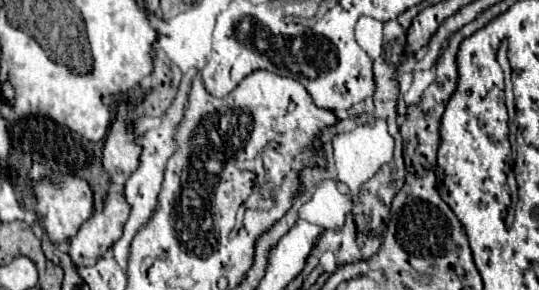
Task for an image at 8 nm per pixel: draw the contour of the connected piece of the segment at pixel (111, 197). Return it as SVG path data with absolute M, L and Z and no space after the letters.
M110 184L104 208L94 212L88 222L80 226L80 230L68 240L74 266L90 266L120 238L122 226L128 220L130 206L122 196L122 186Z

